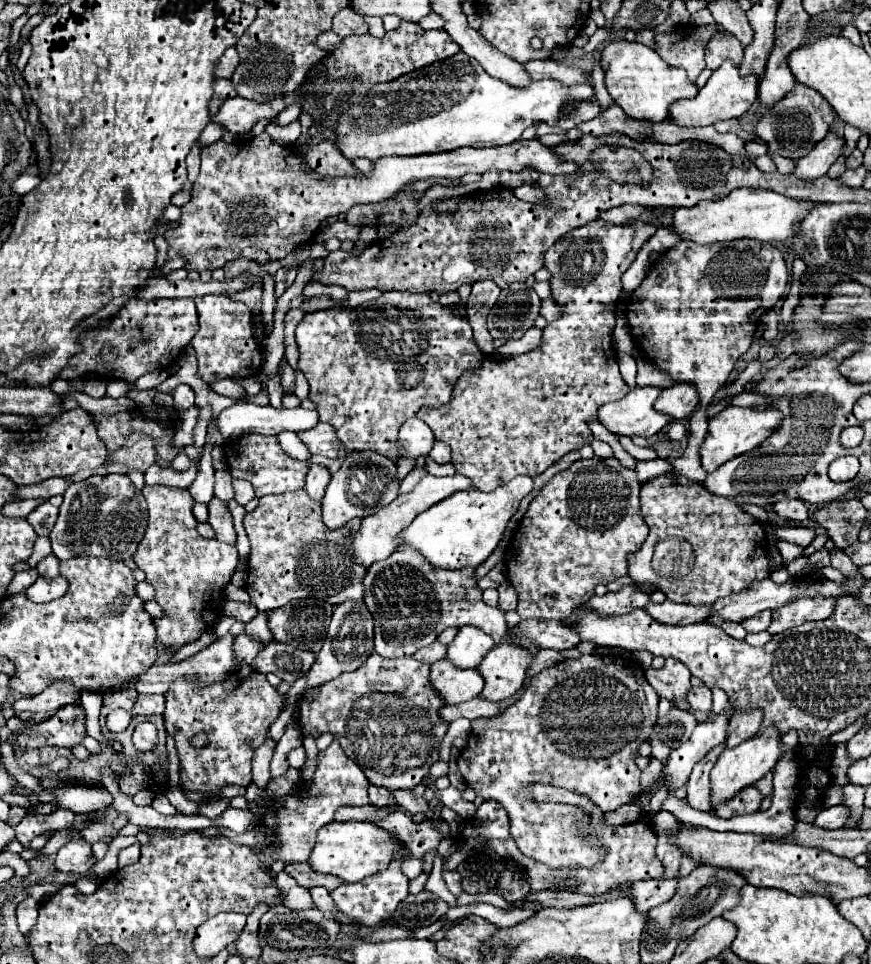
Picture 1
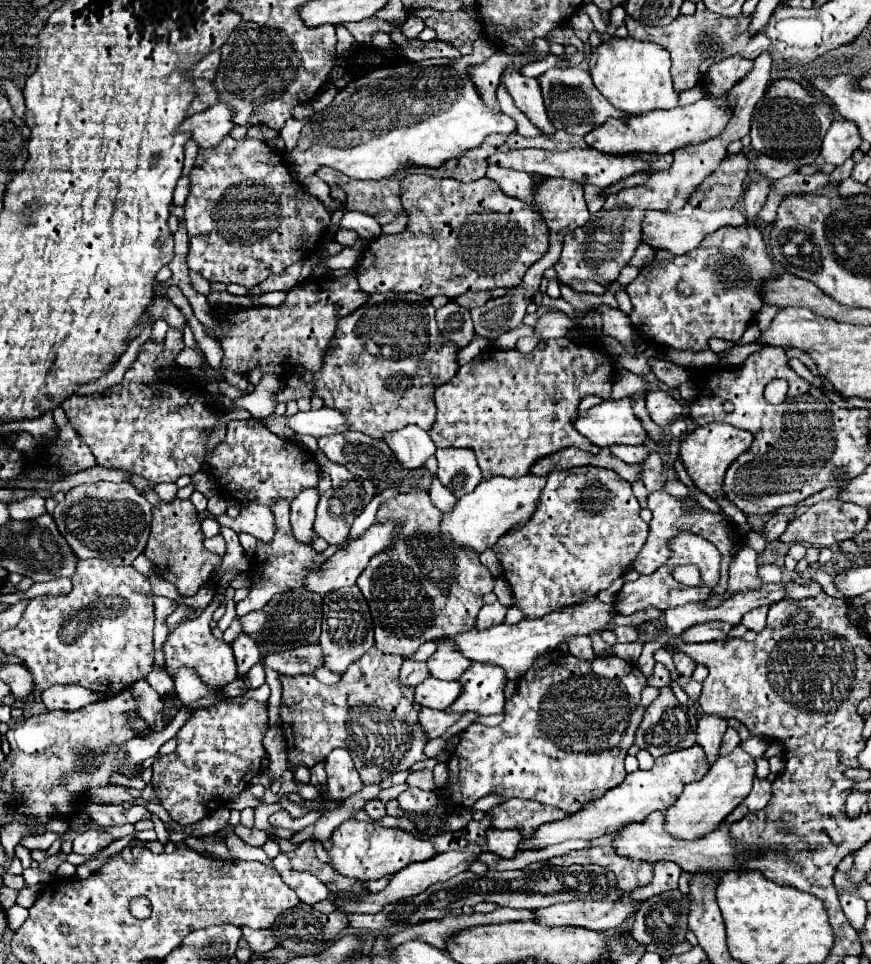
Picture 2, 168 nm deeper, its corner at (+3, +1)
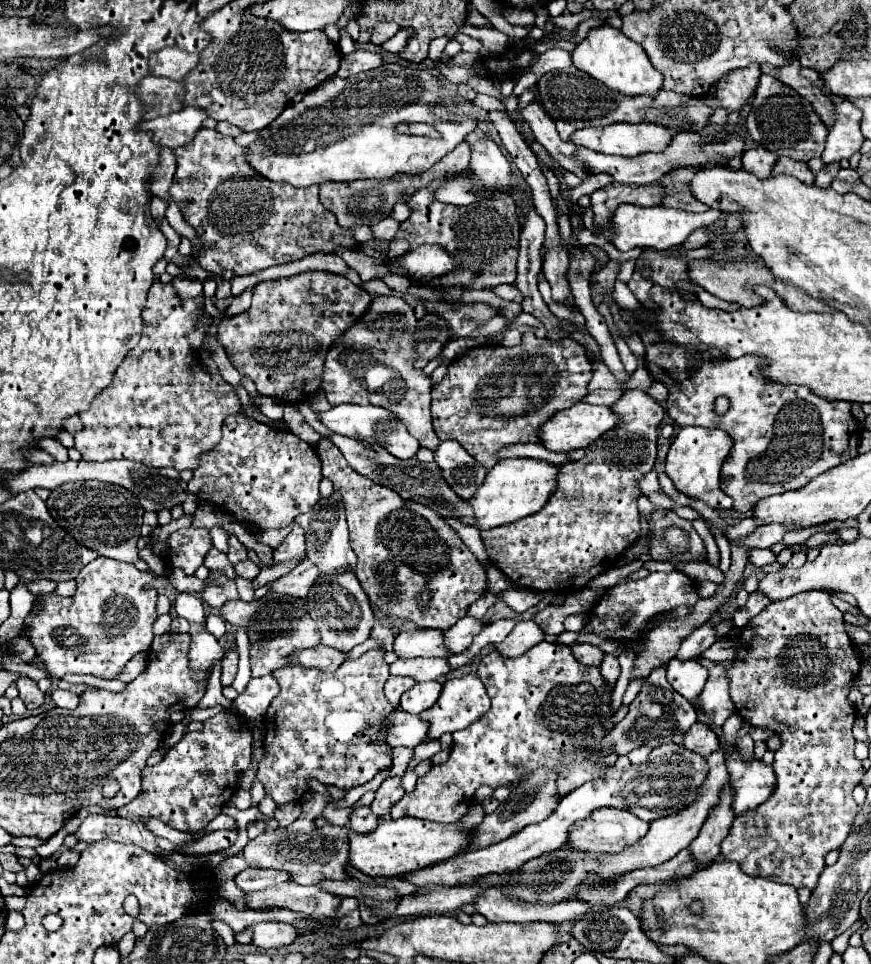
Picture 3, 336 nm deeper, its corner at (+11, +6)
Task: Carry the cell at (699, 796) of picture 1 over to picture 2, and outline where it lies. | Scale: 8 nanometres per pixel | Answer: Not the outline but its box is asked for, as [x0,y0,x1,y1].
[698,714,728,764]

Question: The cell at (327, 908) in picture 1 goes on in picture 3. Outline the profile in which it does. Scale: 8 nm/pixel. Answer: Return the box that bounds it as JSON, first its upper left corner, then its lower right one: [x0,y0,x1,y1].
[234,869,290,891]

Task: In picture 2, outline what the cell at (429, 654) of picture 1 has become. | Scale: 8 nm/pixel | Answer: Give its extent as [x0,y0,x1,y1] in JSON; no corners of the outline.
[400,660,430,686]

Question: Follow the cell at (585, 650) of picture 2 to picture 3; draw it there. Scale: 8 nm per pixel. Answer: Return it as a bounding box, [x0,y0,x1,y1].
[570,645,604,667]

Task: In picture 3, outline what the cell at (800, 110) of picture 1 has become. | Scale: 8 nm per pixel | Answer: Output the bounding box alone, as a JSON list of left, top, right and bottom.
[746,75,828,161]

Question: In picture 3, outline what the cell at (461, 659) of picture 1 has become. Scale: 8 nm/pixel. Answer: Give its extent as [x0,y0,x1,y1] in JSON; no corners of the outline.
[390,657,450,681]

